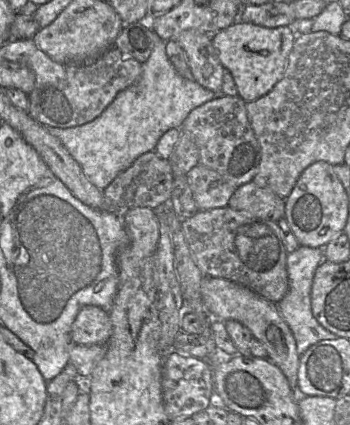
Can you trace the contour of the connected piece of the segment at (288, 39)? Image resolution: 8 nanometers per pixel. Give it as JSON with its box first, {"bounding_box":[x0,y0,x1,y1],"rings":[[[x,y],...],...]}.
{"bounding_box":[211,21,296,103],"rings":[[[236,21],[211,34],[211,40],[221,64],[233,76],[239,97],[247,103],[266,95],[283,77],[296,36],[292,26],[267,28]]]}

